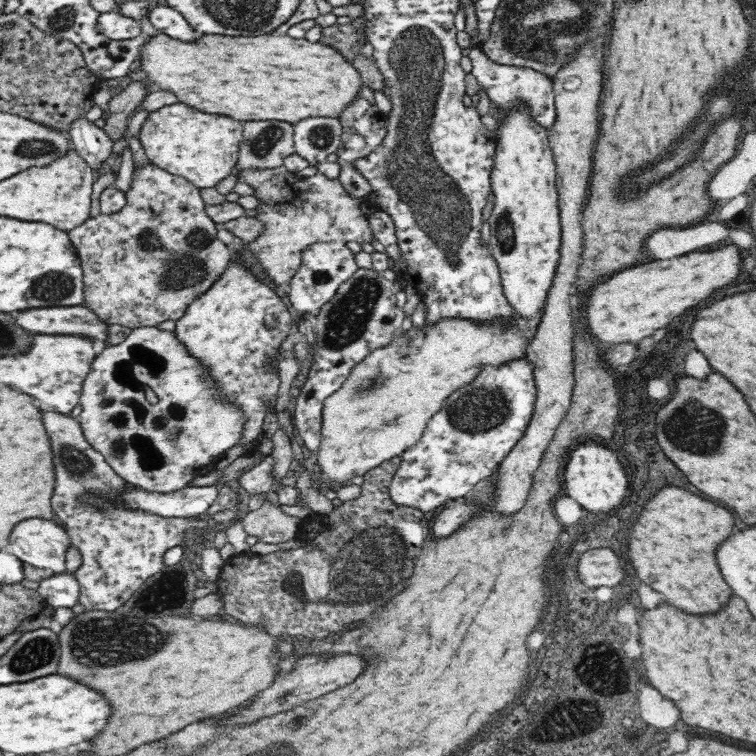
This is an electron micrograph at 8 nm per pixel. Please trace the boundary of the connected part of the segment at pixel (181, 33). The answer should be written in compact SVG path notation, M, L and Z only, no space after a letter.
M158 4L150 12L149 19L157 31L182 43L194 44L204 36L188 23L188 18L184 18L180 12L170 6Z

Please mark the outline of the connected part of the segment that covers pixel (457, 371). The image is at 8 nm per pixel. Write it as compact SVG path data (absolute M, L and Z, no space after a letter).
M464 319L442 321L431 329L412 327L392 344L375 350L361 365L354 367L353 375L342 388L325 400L322 442L314 453L314 464L320 466L320 478L313 476L312 482L316 481L314 490L322 495L336 490L344 482L356 476L364 477L374 467L401 456L421 440L429 419L441 409L444 398L470 382L482 364L498 364L508 358L522 356L524 346L534 336L537 323L536 320L524 322L520 326L522 332L500 333L496 327L480 327Z

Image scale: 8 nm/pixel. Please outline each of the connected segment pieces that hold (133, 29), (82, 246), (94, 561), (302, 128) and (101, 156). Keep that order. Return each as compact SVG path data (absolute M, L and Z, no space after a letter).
M120 12L100 13L96 31L110 41L127 41L140 36L140 23Z
M152 161L148 162L148 164L134 167L132 185L124 194L126 204L120 210L112 214L100 213L95 217L90 217L82 226L67 232L78 251L84 269L85 301L83 305L94 310L99 318L110 325L119 324L131 329L136 329L140 326L158 326L158 324L162 324L166 320L177 321L181 316L184 316L190 303L194 302L194 299L198 298L202 292L206 292L214 284L214 280L222 274L224 268L228 266L230 258L232 258L228 245L218 238L218 230L221 225L213 218L210 218L207 204L204 203L200 189L197 186L194 186L187 178L164 171Z
M48 412L48 414L46 414L46 428L50 430L50 436L52 436L52 440L54 440L54 458L56 458L56 474L58 474L56 481L56 494L54 494L52 501L53 511L57 516L57 520L69 531L73 546L78 549L78 552L83 558L83 565L75 574L75 580L78 582L79 586L79 603L82 604L82 606L85 606L88 611L114 612L118 607L124 606L130 598L132 598L136 590L146 583L148 578L156 576L155 574L158 574L158 572L166 566L166 562L164 562L164 554L166 554L170 548L184 544L184 541L187 540L184 538L186 532L190 532L190 530L198 530L198 532L202 533L208 530L208 522L202 518L196 520L194 517L182 518L181 516L162 516L161 514L156 514L155 512L150 512L149 510L138 508L137 506L130 506L129 502L126 501L126 494L130 494L130 492L140 492L139 490L142 488L133 482L122 478L108 463L106 463L101 452L98 452L98 450L90 444L90 441L86 439L84 429L82 429L77 418L73 419L70 415Z
M307 118L295 124L293 138L295 153L316 168L328 162L328 155L340 148L339 119Z
M85 115L68 122L73 150L96 174L107 169L106 160L114 154L114 139L105 131L105 127L96 126Z

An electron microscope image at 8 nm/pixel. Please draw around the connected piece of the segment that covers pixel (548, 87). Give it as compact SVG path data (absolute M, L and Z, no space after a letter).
M473 46L469 58L472 61L471 73L476 77L484 94L490 98L496 110L508 113L522 111L530 120L549 131L556 122L557 108L555 105L555 92L552 80L546 75L532 70L532 68L518 66L504 66L490 60L482 49Z

